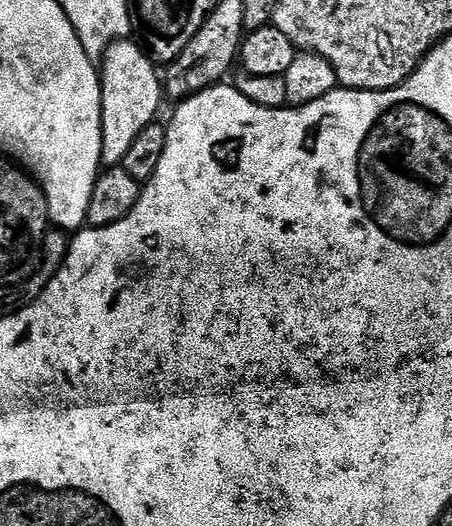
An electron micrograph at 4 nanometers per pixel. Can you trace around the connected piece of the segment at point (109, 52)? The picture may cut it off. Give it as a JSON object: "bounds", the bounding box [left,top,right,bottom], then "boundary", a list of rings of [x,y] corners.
{"bounds":[100,40,156,168],"boundary":[[[134,40],[113,42],[106,50],[100,63],[100,81],[102,84],[102,166],[109,168],[122,165],[124,155],[128,148],[148,128],[148,124],[155,121],[154,114],[154,69],[156,63],[150,58],[145,50]]]}

